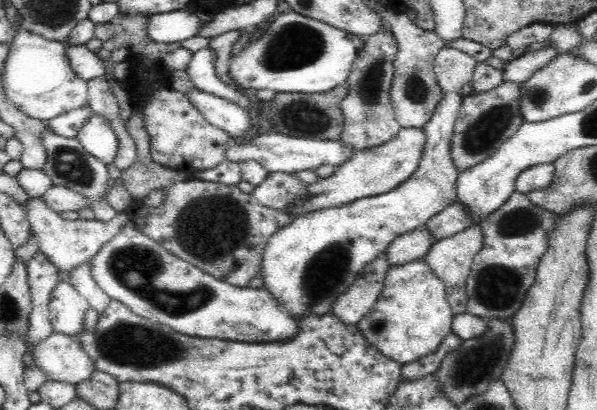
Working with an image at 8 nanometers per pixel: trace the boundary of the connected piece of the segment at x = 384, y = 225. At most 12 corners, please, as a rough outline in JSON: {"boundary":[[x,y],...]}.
{"boundary":[[444,46],[442,99],[398,187],[297,216],[260,272],[296,320],[457,199],[451,156],[477,61]]}

